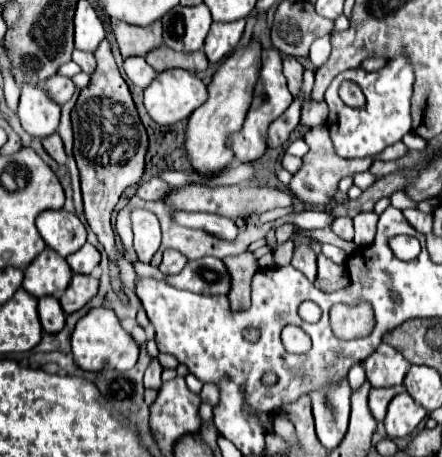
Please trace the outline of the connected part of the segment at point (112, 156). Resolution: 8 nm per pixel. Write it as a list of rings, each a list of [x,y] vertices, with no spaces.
[[[107,39],[95,51],[97,69],[91,77],[91,83],[81,89],[77,105],[71,113],[73,133],[75,133],[75,161],[81,173],[81,191],[85,203],[85,217],[93,233],[97,235],[99,243],[105,247],[111,261],[115,261],[121,269],[123,287],[127,291],[135,291],[137,275],[133,265],[117,253],[113,243],[113,229],[111,229],[111,213],[121,197],[121,193],[129,187],[139,183],[145,171],[145,153],[147,153],[147,131],[139,121],[135,103],[131,99],[129,87],[121,77],[117,63],[111,55],[111,47]]]

